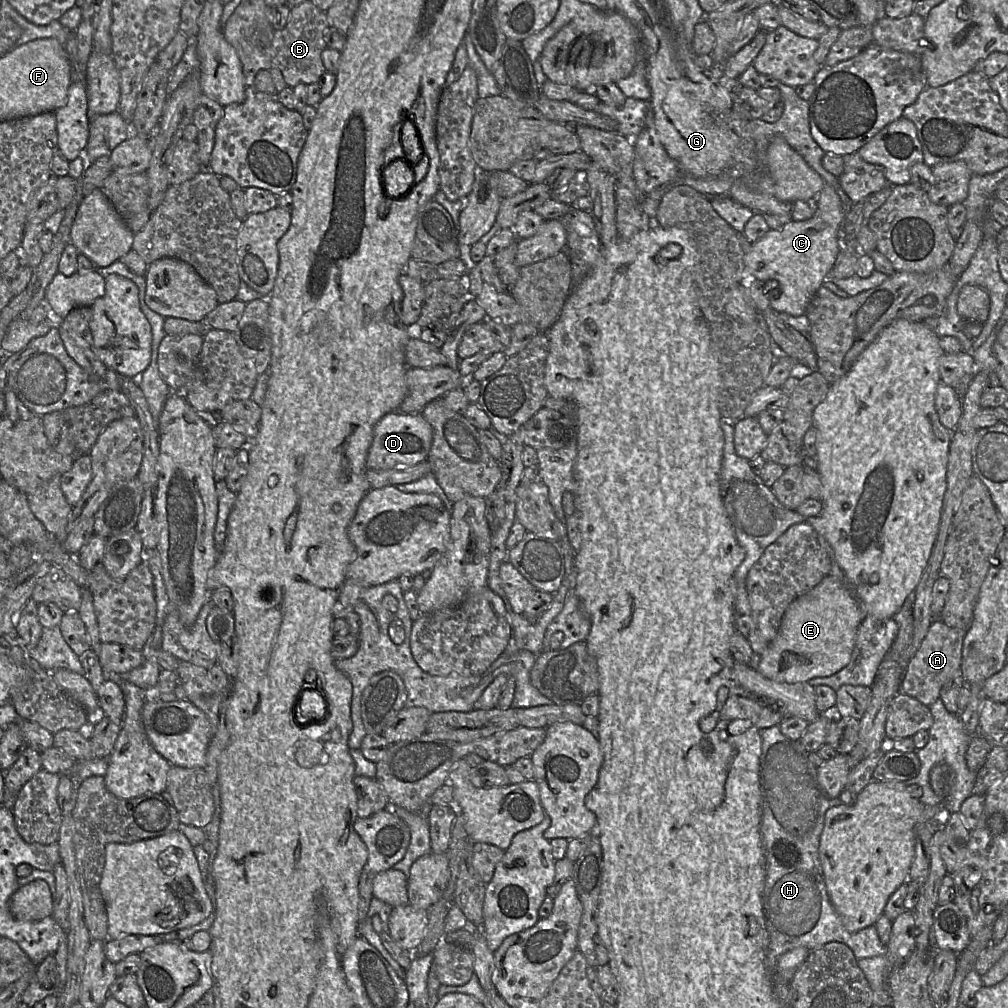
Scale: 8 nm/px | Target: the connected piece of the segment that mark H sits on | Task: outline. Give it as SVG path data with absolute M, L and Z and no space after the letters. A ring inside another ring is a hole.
M779 725L759 730L762 738L760 785L763 807L760 832L766 858L766 881L762 898L765 923L770 937L765 967L773 993L787 1006L786 998L778 996L772 985L772 981L777 980L780 984L789 985L790 989L790 983L784 982L778 972L778 960L785 952L798 947L815 950L826 943L836 941L849 946L858 961L863 958L886 956L888 946L881 942L875 925L855 933L849 932L830 901L819 858L820 836L825 813L830 808L830 799L825 796L818 782L817 767L810 761L810 752L799 740L791 740L783 735Z

